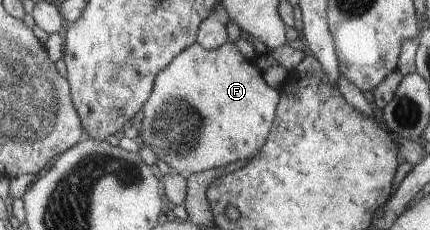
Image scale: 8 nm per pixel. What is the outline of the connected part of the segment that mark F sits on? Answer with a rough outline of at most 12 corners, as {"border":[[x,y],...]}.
{"border":[[229,40],[160,69],[137,141],[184,177],[249,157],[277,89]]}

